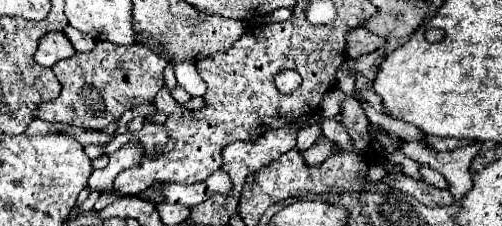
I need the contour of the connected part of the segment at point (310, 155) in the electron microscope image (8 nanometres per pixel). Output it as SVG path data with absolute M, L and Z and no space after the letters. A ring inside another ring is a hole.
M321 138L319 142L315 142L311 148L307 148L307 150L303 152L303 158L305 158L305 164L317 166L317 164L321 164L331 152L339 152L339 148L337 148L331 140Z

